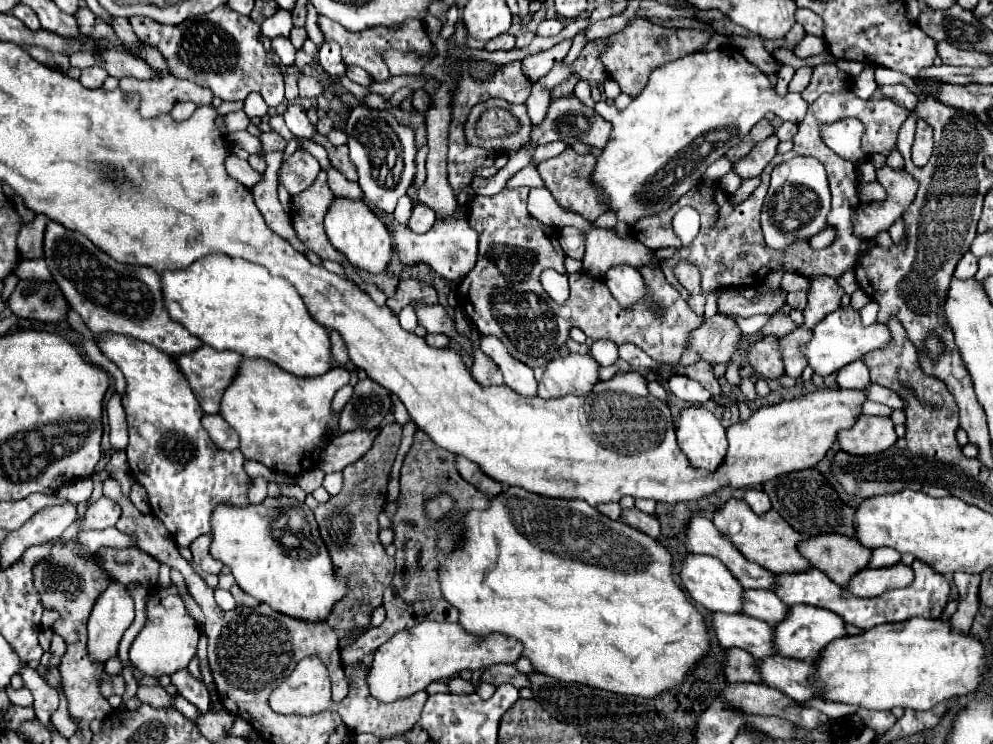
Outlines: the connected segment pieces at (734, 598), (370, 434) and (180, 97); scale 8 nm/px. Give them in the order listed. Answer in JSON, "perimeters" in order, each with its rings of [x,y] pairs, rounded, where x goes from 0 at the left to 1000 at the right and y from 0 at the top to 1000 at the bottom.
{"perimeters":[[[[692,746],[686,757],[686,778],[694,794],[694,800],[714,821],[726,824],[746,824],[748,821],[748,786],[736,773],[724,751],[716,751],[714,746]]],[[[362,574],[358,579],[345,582],[343,587],[337,587],[329,606],[325,606],[321,628],[327,636],[335,636],[335,633],[345,633],[349,625],[358,622],[360,617],[364,617],[376,598],[378,587],[382,585],[382,577],[368,577]]],[[[172,98],[148,109],[124,103],[120,109],[120,117],[126,125],[140,125],[144,130],[140,144],[140,152],[144,157],[158,157],[162,152],[170,152],[176,144],[176,138],[194,136],[196,141],[212,141],[215,133],[212,120],[188,106],[174,103]]]]}

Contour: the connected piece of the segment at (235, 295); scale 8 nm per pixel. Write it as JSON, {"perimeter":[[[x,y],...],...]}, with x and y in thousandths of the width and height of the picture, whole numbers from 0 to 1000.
{"perimeter":[[[208,343],[196,351],[186,364],[162,367],[162,380],[166,413],[172,429],[184,434],[192,450],[200,453],[204,461],[221,472],[229,469],[251,483],[267,483],[297,507],[309,509],[327,504],[337,493],[333,483],[333,461],[329,442],[313,429],[305,402],[289,375],[273,370],[267,359],[259,353],[249,353],[247,348],[233,348],[227,343]]]}

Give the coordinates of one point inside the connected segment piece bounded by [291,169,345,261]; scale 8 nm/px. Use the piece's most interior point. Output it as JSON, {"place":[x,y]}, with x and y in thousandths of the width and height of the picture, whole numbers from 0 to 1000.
{"place":[310,282]}

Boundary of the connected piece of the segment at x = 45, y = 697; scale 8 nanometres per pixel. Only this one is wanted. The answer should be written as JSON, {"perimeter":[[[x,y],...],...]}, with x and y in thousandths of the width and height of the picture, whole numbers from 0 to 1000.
{"perimeter":[[[25,897],[21,902],[21,910],[25,915],[25,923],[33,931],[35,937],[35,961],[39,969],[45,969],[45,961],[53,961],[59,950],[59,934],[53,923],[49,923],[39,907],[35,899],[31,897]]]}

